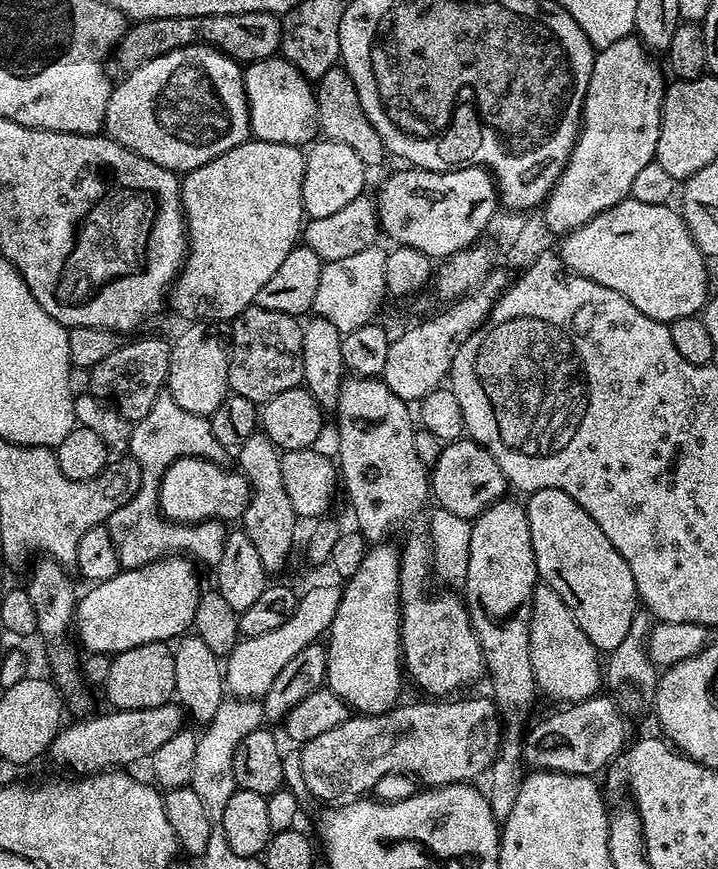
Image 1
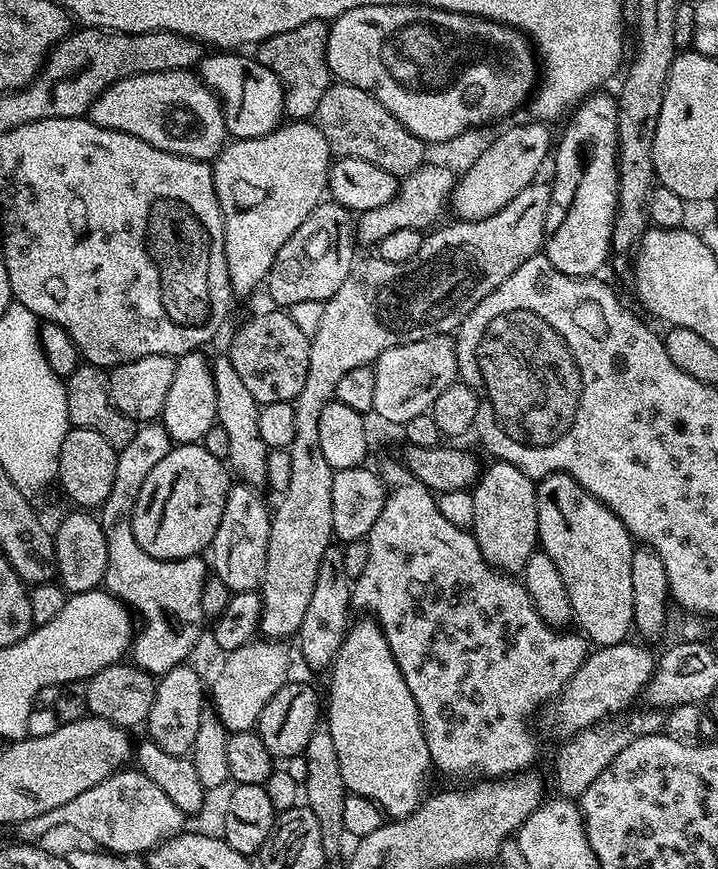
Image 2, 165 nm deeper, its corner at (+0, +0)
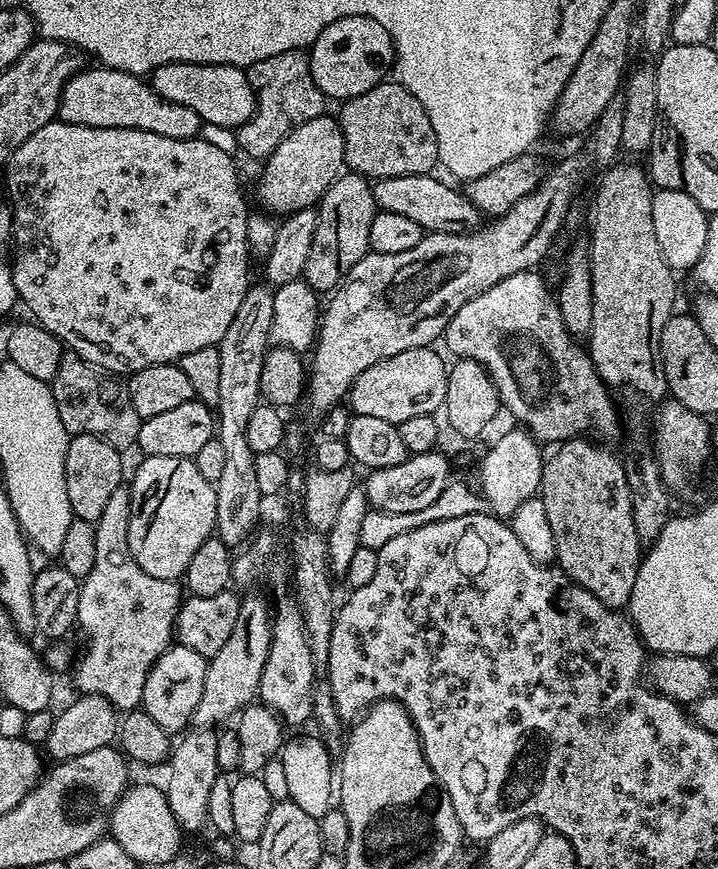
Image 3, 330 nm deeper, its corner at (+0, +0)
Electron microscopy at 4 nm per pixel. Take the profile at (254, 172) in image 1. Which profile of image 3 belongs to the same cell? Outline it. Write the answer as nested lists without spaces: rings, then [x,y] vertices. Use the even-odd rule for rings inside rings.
[[[325,114],[298,126],[263,161],[264,173],[256,184],[256,196],[264,208],[287,214],[319,205],[326,190],[345,171],[344,139],[339,119]]]

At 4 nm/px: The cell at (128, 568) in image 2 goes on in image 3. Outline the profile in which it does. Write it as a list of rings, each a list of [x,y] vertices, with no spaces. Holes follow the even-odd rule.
[[[174,580],[165,584],[112,584],[112,592],[96,588],[100,600],[92,600],[88,588],[81,584],[76,622],[92,637],[74,664],[77,693],[106,698],[121,713],[141,707],[146,674],[174,640],[176,615],[182,603],[179,587]],[[104,596],[112,596],[112,600],[104,600]]]

